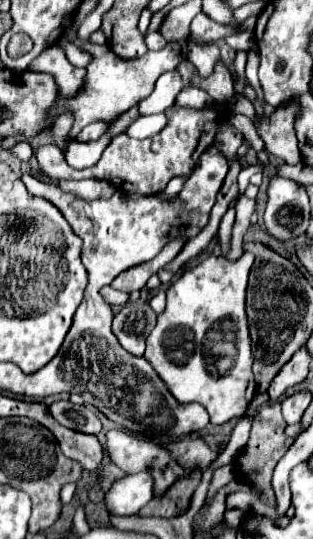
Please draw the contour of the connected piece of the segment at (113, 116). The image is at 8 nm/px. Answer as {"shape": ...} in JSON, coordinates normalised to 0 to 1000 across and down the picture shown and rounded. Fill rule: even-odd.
{"shape":[[[243,65],[230,69],[230,80],[268,95],[288,95],[300,102],[300,113],[275,124],[275,154],[268,161],[224,184],[198,187],[192,210],[204,210],[211,202],[236,206],[236,239],[230,239],[230,254],[243,254],[262,236],[275,236],[294,224],[371,224],[396,206],[409,206],[415,199],[428,199],[447,184],[473,180],[492,169],[492,154],[498,147],[530,135],[530,132],[556,132],[569,124],[569,117],[581,109],[594,109],[601,91],[594,80],[530,80],[530,87],[518,87],[511,95],[473,95],[460,106],[441,109],[390,109],[377,106],[345,83],[300,83],[300,80],[256,80],[243,72]]]}

